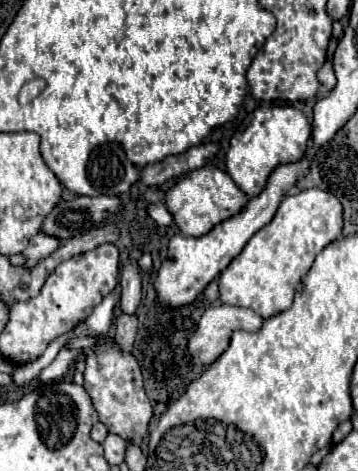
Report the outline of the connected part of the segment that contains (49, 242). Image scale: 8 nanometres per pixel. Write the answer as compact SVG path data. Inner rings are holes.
M35 234L31 238L31 242L27 244L27 248L21 252L23 258L25 258L25 264L23 268L31 268L35 266L37 262L41 262L43 258L47 258L51 252L55 252L59 248L59 240L53 238L53 236L47 236L47 234Z

